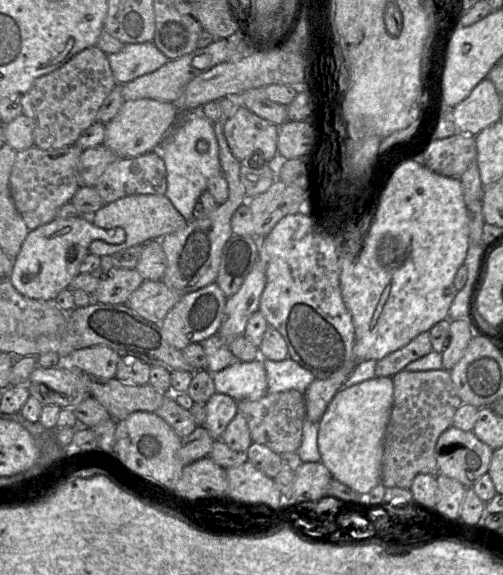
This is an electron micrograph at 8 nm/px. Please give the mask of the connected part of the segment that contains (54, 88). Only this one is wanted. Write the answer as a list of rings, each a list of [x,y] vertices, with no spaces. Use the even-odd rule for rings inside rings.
[[[96,46],[82,50],[63,66],[38,77],[22,96],[23,113],[34,122],[34,146],[59,149],[75,145],[80,134],[96,121],[99,108],[116,84],[108,56]]]

